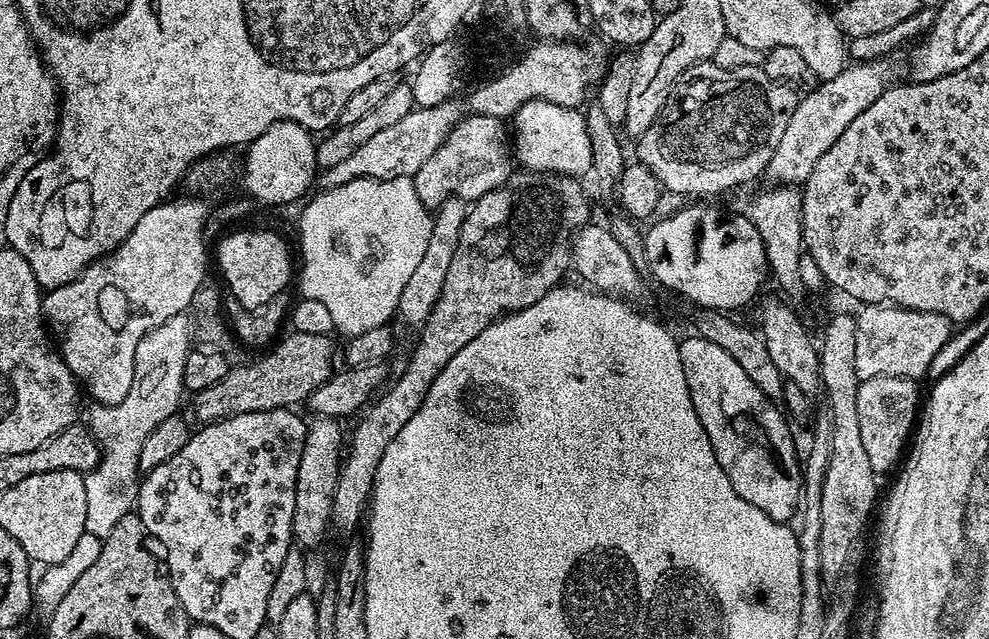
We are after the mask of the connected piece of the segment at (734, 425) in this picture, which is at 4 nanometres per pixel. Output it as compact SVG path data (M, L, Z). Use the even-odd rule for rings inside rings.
M695 343L681 347L682 374L686 374L690 402L694 402L698 418L705 426L710 425L718 466L750 506L758 506L762 514L775 520L791 521L802 500L802 464L796 461L796 444L785 413L746 378L746 370L722 346Z

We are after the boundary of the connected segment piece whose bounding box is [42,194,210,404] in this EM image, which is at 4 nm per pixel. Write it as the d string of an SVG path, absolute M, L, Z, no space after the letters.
M192 194L176 199L169 198L154 206L154 210L146 210L126 239L103 259L85 268L78 279L43 293L44 319L50 325L60 356L96 404L117 404L130 394L130 386L134 386L138 342L142 342L150 330L162 326L162 322L187 313L194 292L206 279L204 271L208 268L208 260L210 264L210 248L204 245L204 223L208 220L208 204L204 200L207 199Z

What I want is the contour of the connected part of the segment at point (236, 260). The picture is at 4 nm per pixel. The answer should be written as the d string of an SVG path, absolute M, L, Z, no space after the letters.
M244 228L241 232L232 232L217 248L214 248L214 260L220 263L220 272L224 275L224 280L228 283L228 288L232 291L232 300L244 308L257 308L270 298L274 298L278 293L285 291L289 286L288 279L293 279L294 264L292 268L292 256L288 253L288 244L276 232L271 232L268 228Z

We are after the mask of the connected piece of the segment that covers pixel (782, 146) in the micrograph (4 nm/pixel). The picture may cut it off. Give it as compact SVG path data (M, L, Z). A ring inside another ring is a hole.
M900 54L883 56L870 62L849 63L838 74L829 80L821 80L815 88L809 88L796 101L796 109L786 124L774 155L765 168L765 179L782 186L800 186L810 178L814 166L818 166L818 158L842 138L842 130L866 110L887 88L891 88L903 76L906 60Z

